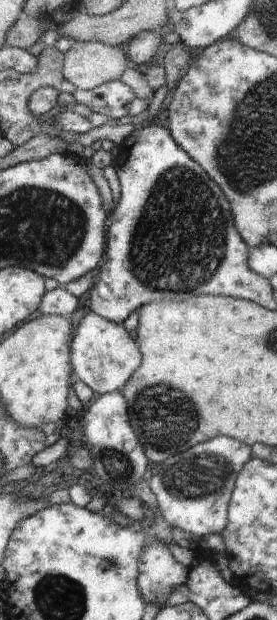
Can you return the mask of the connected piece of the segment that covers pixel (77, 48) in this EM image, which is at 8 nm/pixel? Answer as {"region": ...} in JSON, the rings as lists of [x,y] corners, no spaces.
{"region":[[[76,42],[64,54],[63,76],[79,90],[120,80],[131,66],[121,48],[102,42]]]}

